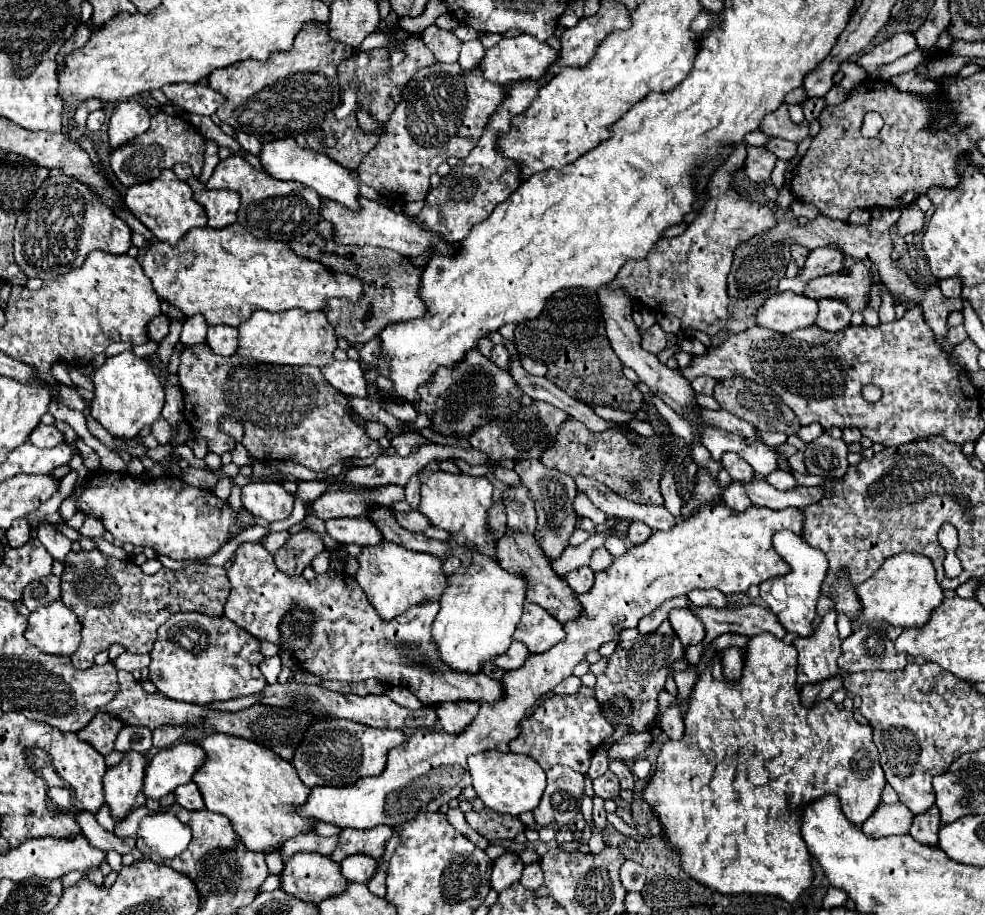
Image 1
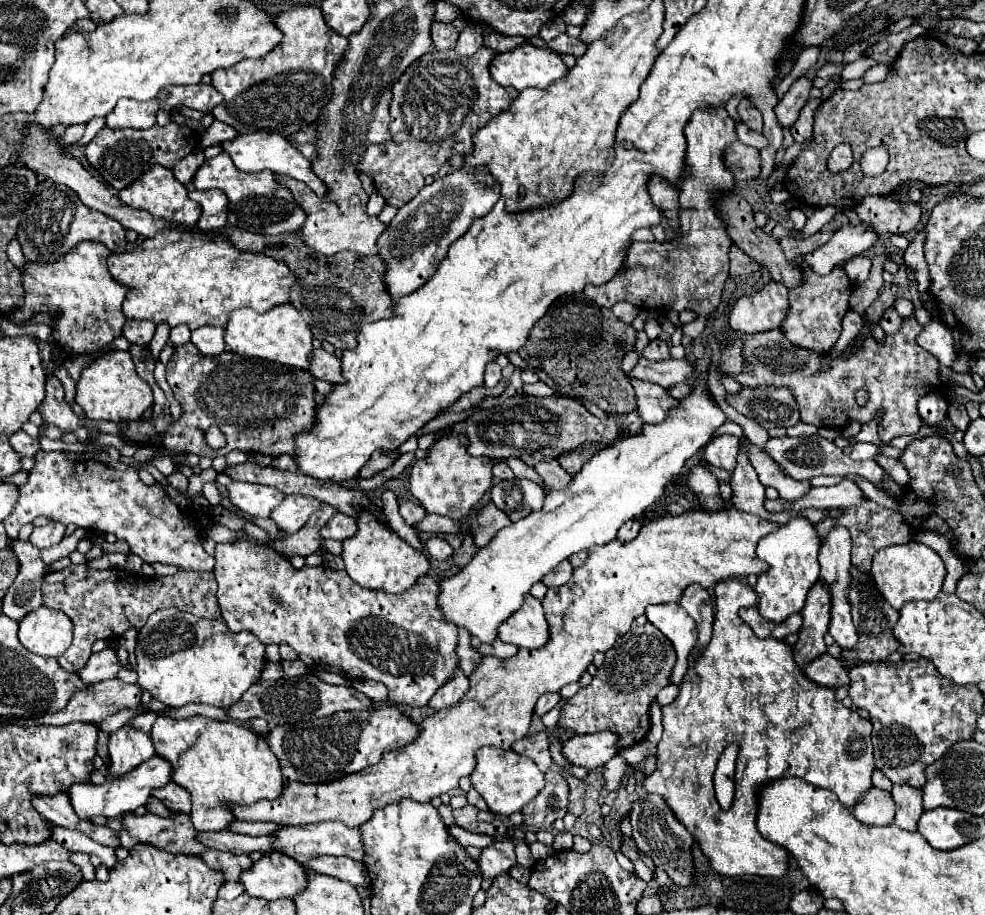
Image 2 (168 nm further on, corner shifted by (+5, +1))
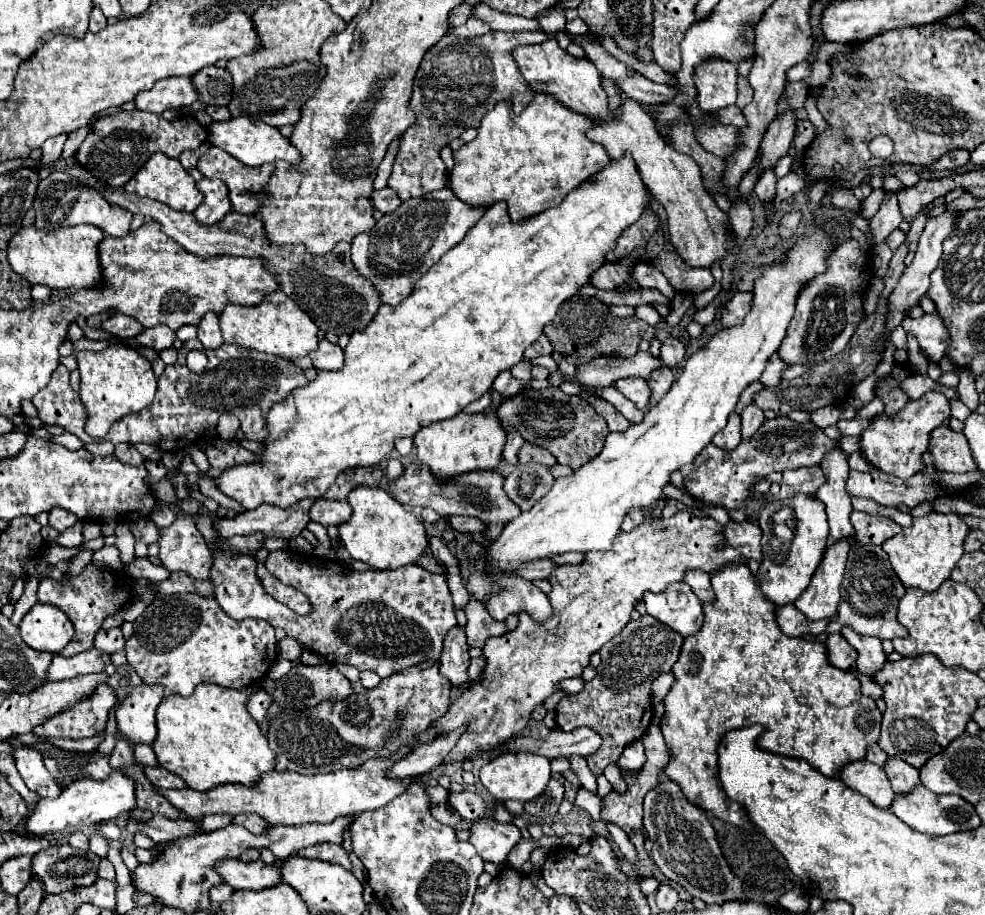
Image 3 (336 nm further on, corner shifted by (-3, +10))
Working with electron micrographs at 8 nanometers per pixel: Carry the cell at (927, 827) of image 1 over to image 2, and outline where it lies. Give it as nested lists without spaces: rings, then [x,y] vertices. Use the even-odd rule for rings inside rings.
[[[893,785],[891,789],[893,801],[897,805],[897,813],[895,813],[895,825],[907,831],[917,831],[917,817],[921,817],[923,809],[923,791],[909,787],[909,785]]]

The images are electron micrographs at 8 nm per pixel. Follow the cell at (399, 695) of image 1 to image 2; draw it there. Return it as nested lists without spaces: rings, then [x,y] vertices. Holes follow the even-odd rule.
[[[353,681],[353,687],[377,703],[389,703],[389,689],[377,681]]]

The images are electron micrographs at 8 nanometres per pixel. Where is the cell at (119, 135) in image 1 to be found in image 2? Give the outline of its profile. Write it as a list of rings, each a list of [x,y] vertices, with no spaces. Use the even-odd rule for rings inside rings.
[[[119,101],[107,117],[109,129],[125,129],[125,127],[153,127],[155,125],[155,113],[159,109],[159,101]]]

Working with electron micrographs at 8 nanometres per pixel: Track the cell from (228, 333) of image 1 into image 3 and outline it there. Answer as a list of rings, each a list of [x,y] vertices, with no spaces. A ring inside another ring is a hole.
[[[207,312],[207,314],[201,318],[201,324],[199,324],[197,328],[199,328],[197,338],[201,340],[201,344],[203,344],[205,348],[217,348],[217,346],[223,344],[223,336],[221,336],[221,328],[219,328],[219,318],[217,318],[217,314]]]

